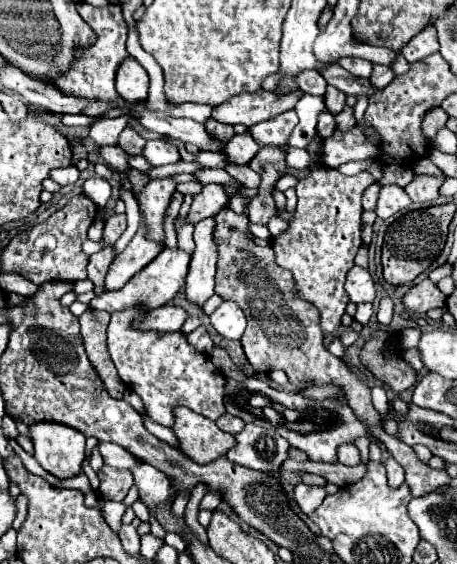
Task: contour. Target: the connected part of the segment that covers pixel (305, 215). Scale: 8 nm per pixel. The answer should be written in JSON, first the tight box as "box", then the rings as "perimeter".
{"box":[272,167,374,335],"perimeter":[[[312,167],[310,171],[312,173],[296,185],[298,207],[290,221],[290,229],[272,241],[272,249],[276,253],[276,263],[292,273],[296,293],[318,307],[324,335],[332,335],[342,327],[340,317],[348,305],[344,279],[362,245],[362,191],[374,183],[374,179],[366,171],[354,177],[346,177],[336,169],[326,167]]]}

